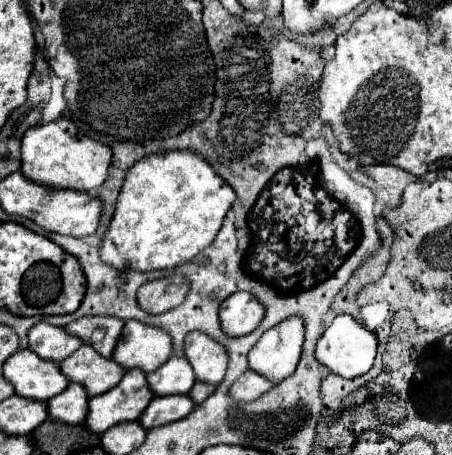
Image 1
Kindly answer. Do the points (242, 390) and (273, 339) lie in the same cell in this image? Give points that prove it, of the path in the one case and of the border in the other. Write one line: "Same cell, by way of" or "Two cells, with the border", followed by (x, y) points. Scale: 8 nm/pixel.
Two cells, with the border (247, 367), (264, 375), (274, 384)

